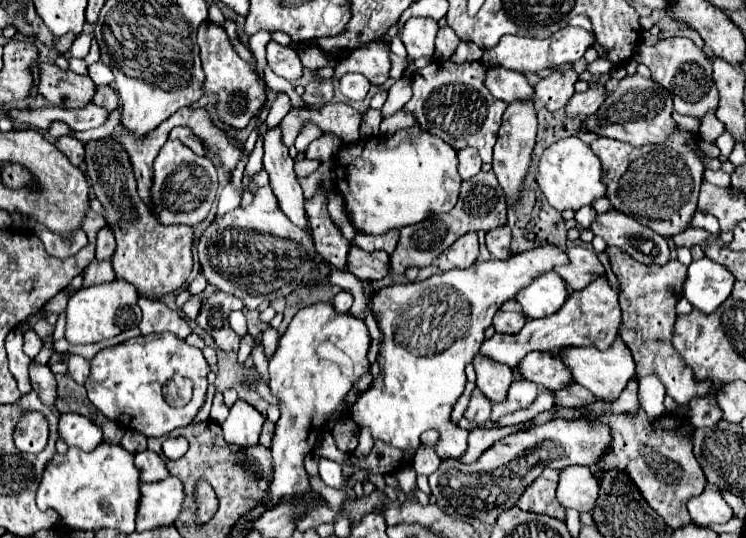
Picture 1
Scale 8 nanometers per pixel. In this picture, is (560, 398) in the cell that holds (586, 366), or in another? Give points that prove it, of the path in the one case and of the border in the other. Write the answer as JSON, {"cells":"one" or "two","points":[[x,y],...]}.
{"cells":"two","points":[[574,383],[580,384],[581,386],[588,388],[595,396],[597,396],[597,398],[600,398],[601,400]]}

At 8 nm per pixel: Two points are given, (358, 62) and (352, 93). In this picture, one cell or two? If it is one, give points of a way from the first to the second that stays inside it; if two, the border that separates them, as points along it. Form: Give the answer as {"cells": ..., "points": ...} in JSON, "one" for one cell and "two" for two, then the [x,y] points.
{"cells":"two","points":[[349,73],[363,74],[363,76],[365,76],[365,78],[367,78],[367,80],[372,85]]}

